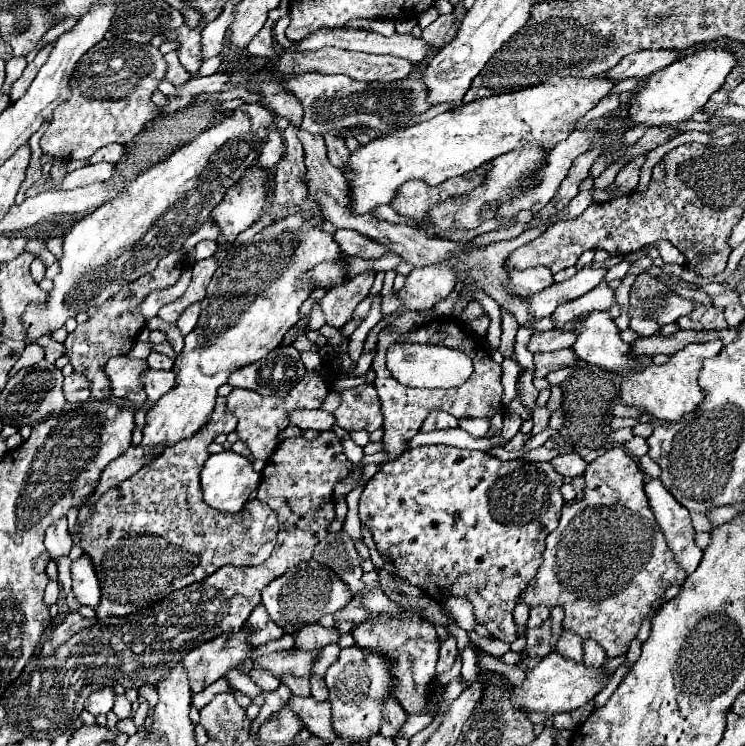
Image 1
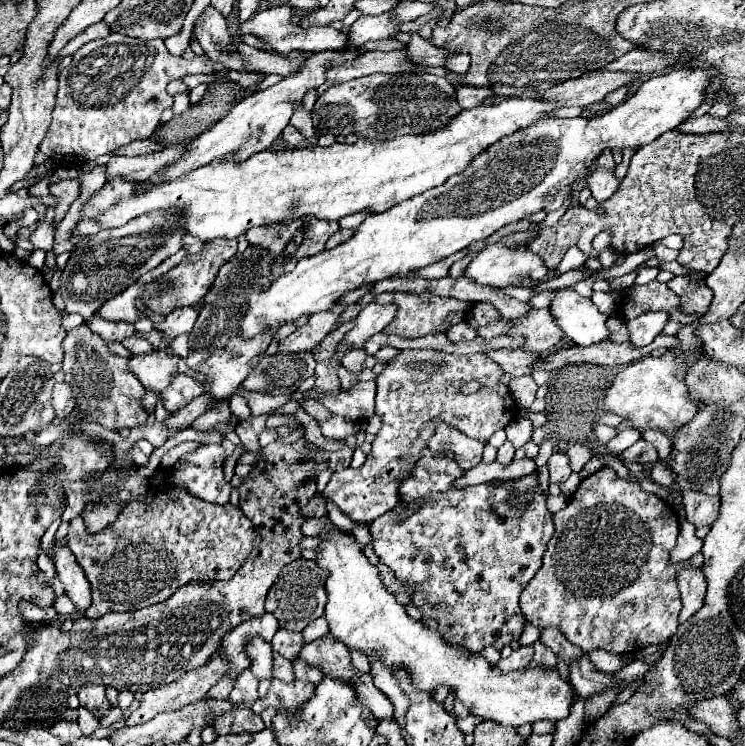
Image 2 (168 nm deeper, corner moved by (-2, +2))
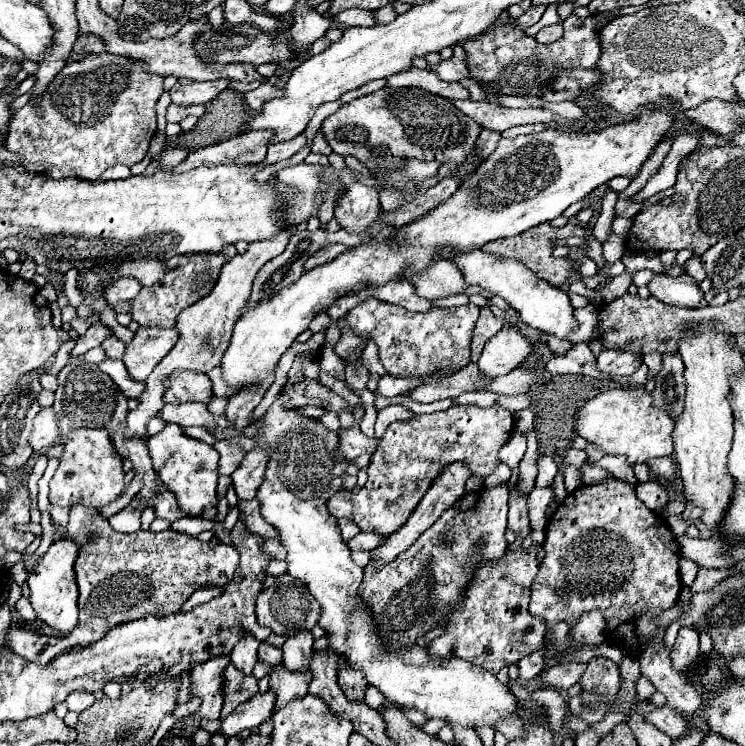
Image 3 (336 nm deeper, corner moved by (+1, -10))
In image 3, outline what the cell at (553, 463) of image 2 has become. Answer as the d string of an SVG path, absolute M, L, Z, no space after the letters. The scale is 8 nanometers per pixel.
M553 486L535 488L529 496L529 520L535 526L535 542L541 544L545 538L545 526L547 526L547 508L555 500Z

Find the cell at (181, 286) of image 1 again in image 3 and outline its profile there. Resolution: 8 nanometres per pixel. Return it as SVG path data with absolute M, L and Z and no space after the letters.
M97 320L95 324L91 324L91 328L83 336L77 338L77 344L75 344L75 348L73 348L71 354L75 354L75 356L85 354L87 350L91 350L95 346L101 346L109 336L111 336L109 326L105 326L101 320Z

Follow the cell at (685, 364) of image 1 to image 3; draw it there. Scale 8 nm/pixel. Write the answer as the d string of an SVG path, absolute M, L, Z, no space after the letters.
M643 386L639 388L611 388L597 394L577 414L575 430L577 436L599 444L607 454L625 454L629 464L645 462L657 456L673 454L673 428L675 420L665 410L655 410L653 396Z

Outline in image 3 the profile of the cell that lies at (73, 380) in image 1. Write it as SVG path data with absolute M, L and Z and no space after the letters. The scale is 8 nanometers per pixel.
M41 408L41 412L33 420L33 434L29 438L31 446L35 452L43 452L49 446L53 446L59 438L59 426L57 426L57 416L53 408Z

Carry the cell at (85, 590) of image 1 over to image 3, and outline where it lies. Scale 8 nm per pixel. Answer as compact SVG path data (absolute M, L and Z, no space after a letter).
M57 540L51 544L43 560L33 568L29 574L29 588L31 588L31 604L37 612L37 618L49 624L55 630L61 630L69 634L77 626L79 606L77 606L77 584L75 584L75 572L73 572L73 560L77 558L77 546L71 540Z

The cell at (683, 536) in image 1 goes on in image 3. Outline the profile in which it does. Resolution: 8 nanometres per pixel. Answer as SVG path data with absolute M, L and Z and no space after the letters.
M683 626L671 650L673 668L679 668L679 672L685 672L685 668L697 658L697 654L699 654L699 632L691 626Z

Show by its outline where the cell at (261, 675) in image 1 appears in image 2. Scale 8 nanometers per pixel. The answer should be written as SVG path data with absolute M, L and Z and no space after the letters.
M254 636L248 640L248 658L250 658L250 670L258 680L272 680L272 646L266 640L260 640L260 636Z

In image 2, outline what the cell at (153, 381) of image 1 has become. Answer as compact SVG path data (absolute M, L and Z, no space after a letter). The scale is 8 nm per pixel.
M178 374L176 378L172 378L172 384L162 392L162 402L168 412L176 412L202 394L204 386L200 386L196 380L192 380L186 374Z

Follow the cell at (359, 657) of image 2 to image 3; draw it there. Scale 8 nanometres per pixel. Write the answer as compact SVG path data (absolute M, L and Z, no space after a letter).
M367 686L367 692L365 692L365 702L371 706L371 708L375 708L375 710L381 710L381 706L387 702L387 698L375 688L375 686Z

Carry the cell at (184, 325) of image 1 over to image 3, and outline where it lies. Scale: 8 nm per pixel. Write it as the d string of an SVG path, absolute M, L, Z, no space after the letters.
M147 326L139 328L135 332L133 342L127 346L127 352L123 356L123 362L131 374L133 380L143 382L153 368L169 354L173 344L177 344L179 332L177 328L157 328Z

